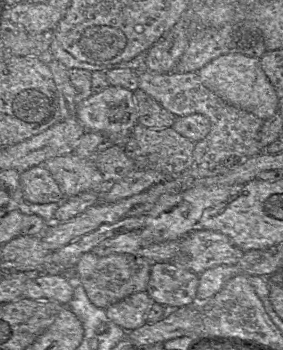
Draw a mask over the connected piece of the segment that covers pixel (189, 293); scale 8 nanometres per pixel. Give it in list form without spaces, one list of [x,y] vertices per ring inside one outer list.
[[[155,262],[145,292],[153,302],[169,309],[195,305],[198,276],[172,262]]]

